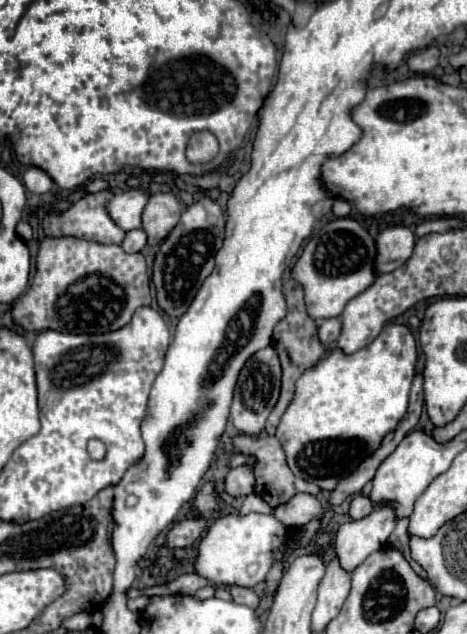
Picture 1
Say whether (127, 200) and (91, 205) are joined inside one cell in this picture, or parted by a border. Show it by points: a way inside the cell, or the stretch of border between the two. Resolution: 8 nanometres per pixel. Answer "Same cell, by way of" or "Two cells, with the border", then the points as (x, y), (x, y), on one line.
Two cells, with the border (115, 191), (111, 200), (107, 201), (107, 213), (110, 213), (115, 225), (118, 225), (126, 232)

